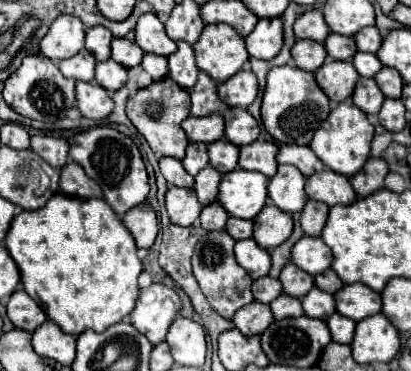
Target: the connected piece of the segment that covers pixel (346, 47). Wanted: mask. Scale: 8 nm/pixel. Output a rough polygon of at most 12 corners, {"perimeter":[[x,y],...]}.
{"perimeter":[[329,33],[325,51],[331,59],[351,61],[355,39]]}

